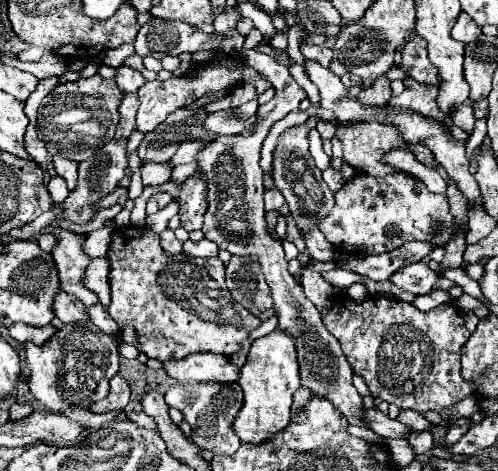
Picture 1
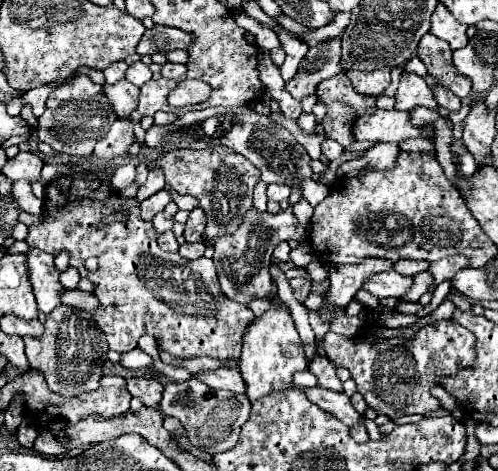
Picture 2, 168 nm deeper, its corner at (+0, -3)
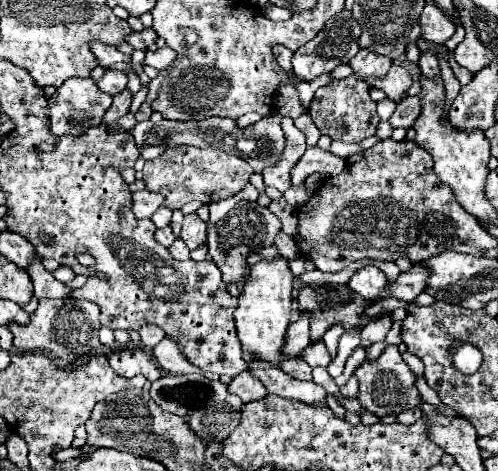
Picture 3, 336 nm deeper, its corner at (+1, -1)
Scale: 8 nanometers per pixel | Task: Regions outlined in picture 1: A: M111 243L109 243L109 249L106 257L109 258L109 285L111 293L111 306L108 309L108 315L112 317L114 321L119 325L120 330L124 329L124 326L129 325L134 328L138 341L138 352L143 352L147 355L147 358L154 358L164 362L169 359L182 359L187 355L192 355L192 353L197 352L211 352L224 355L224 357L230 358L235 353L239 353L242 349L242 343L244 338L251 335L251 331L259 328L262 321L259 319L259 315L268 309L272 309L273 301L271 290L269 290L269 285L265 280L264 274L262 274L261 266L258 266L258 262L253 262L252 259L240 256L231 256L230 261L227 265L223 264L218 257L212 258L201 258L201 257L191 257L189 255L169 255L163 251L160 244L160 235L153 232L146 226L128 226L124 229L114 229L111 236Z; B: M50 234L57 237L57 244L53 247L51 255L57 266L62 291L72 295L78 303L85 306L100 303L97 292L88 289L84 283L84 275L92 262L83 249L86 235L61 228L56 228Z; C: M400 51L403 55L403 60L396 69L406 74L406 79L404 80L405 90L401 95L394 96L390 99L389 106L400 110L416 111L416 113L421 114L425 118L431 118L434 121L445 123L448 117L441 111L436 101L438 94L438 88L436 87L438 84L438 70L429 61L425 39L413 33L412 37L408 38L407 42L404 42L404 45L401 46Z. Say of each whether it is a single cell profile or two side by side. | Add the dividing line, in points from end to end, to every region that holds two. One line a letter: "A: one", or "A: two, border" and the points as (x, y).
A: two, border (226, 265), (224, 279), (229, 295), (235, 302), (238, 302), (257, 316)
B: one
C: two, border (406, 78), (410, 77), (416, 82), (436, 85)

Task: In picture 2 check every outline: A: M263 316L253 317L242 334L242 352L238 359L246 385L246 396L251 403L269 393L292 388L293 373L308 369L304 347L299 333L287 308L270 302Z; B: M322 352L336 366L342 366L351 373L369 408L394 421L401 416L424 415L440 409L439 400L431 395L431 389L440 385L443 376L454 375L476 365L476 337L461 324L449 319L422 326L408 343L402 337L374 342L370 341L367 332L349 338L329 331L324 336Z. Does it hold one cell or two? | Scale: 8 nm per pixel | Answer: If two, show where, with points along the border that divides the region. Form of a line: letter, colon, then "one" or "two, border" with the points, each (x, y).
A: one
B: one

